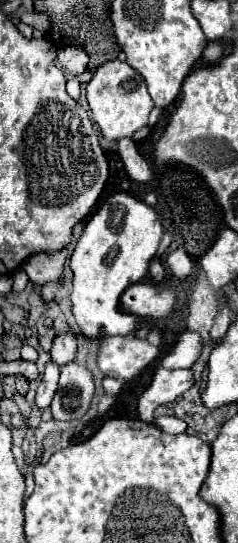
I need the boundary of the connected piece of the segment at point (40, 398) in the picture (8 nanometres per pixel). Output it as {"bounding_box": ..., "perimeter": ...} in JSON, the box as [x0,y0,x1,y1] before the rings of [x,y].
{"bounding_box":[36,362,60,412],"perimeter":[[[48,362],[46,372],[42,376],[42,382],[36,390],[36,406],[40,408],[40,412],[44,412],[50,406],[50,402],[58,390],[58,376],[60,376],[60,368],[54,366],[52,362]]]}

